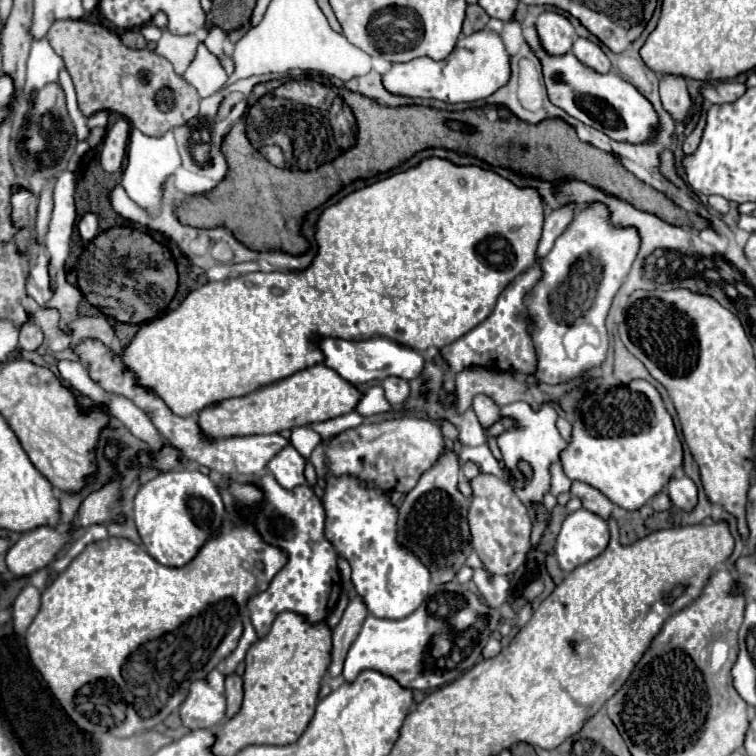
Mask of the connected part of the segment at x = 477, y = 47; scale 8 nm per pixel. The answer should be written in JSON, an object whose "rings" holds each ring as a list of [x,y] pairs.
{"rings":[[[477,31],[473,35],[461,35],[453,53],[443,61],[433,61],[429,57],[417,57],[407,63],[395,63],[391,71],[383,75],[383,85],[395,95],[439,99],[445,103],[463,103],[485,99],[507,83],[511,75],[509,53],[503,41],[493,31]]]}

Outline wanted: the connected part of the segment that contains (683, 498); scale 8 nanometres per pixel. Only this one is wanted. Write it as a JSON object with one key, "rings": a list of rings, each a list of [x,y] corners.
{"rings":[[[677,475],[669,481],[669,497],[671,503],[681,509],[681,511],[693,511],[697,505],[697,487],[695,483],[685,477],[685,475]]]}

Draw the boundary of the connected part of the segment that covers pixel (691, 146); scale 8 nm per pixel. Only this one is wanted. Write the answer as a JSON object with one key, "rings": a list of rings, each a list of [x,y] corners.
{"rings":[[[709,103],[703,105],[703,115],[701,115],[697,127],[693,129],[691,135],[687,135],[687,139],[685,139],[685,143],[683,143],[685,155],[693,155],[693,151],[697,151],[697,147],[699,147],[699,143],[701,143],[701,135],[703,135],[703,129],[705,129],[705,109],[707,109],[707,105],[709,105]]]}

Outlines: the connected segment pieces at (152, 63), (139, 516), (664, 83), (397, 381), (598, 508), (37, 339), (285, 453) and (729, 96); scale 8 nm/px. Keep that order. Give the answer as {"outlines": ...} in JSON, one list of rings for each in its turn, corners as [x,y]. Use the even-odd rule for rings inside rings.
{"outlines":[[[[61,19],[55,21],[47,33],[47,39],[65,61],[65,67],[75,83],[79,109],[83,115],[91,115],[99,109],[117,111],[135,129],[159,137],[165,131],[187,123],[189,119],[199,115],[199,95],[197,91],[183,81],[173,71],[173,65],[159,57],[149,49],[129,49],[121,43],[119,35],[107,29],[101,23],[85,21],[85,19]],[[161,89],[173,91],[173,107],[169,111],[161,111],[155,101],[155,93]]],[[[197,469],[159,473],[139,487],[133,501],[133,521],[145,551],[161,565],[181,567],[189,563],[199,547],[219,531],[227,511],[217,485]]],[[[663,75],[659,91],[661,91],[661,103],[663,103],[665,111],[673,117],[673,121],[683,123],[691,109],[691,99],[687,93],[685,79],[673,77],[673,75]]],[[[387,377],[381,387],[385,389],[385,397],[391,405],[401,405],[409,397],[409,383],[401,377]]],[[[575,481],[573,487],[571,487],[571,493],[577,495],[583,501],[583,507],[587,511],[593,511],[595,515],[603,517],[605,521],[611,517],[613,503],[601,491],[597,491],[595,487],[591,487],[587,483],[581,483],[581,481]]],[[[29,319],[21,329],[19,329],[19,347],[23,351],[37,351],[43,343],[43,333],[41,329]]],[[[287,445],[281,453],[277,453],[269,461],[267,469],[273,473],[273,477],[279,481],[279,485],[285,489],[293,489],[293,487],[305,483],[305,475],[303,475],[305,459],[291,445]]],[[[727,81],[727,83],[709,83],[701,89],[701,95],[709,103],[735,103],[747,91],[745,83]]]]}

